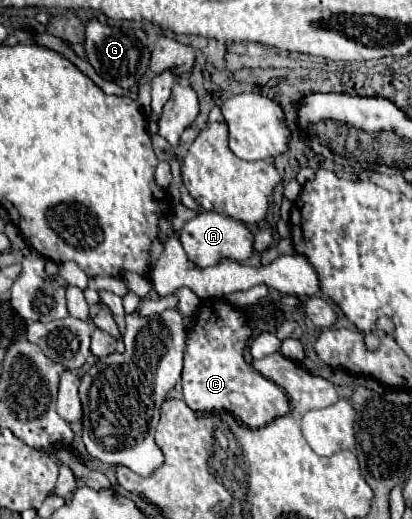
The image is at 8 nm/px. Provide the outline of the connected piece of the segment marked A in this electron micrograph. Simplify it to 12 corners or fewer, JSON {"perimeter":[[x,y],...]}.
{"perimeter":[[201,212],[179,232],[197,268],[245,262],[253,234],[219,212]]}

